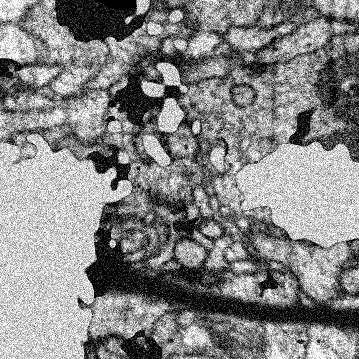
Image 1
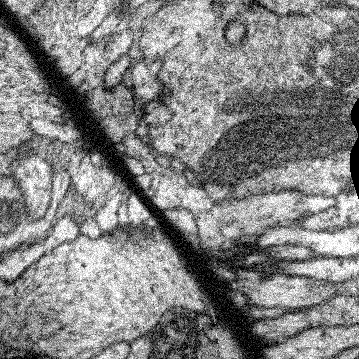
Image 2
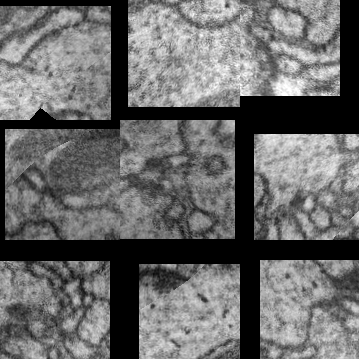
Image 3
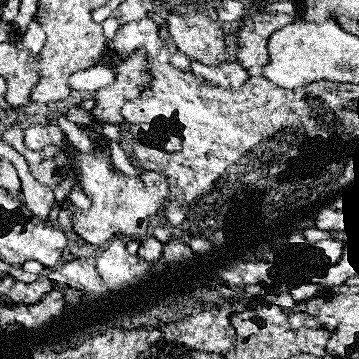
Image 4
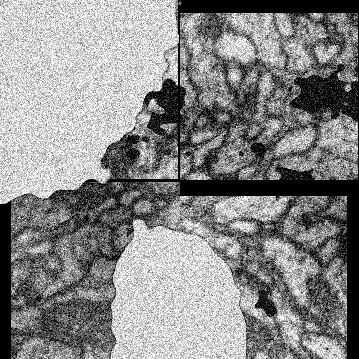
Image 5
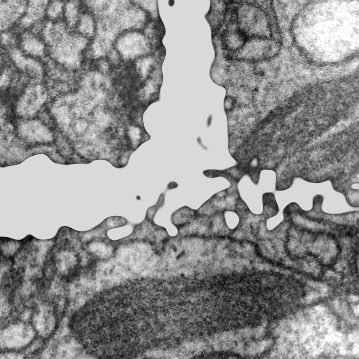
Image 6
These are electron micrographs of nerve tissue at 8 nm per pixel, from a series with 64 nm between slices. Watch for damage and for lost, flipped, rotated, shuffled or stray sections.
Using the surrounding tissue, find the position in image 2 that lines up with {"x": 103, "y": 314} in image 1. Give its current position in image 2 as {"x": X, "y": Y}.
{"x": 34, "y": 332}

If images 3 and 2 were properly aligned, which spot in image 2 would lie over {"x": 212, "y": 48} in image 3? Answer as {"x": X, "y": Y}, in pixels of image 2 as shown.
{"x": 278, "y": 36}

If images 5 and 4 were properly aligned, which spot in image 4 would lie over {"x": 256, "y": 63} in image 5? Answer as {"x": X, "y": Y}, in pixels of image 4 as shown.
{"x": 62, "y": 95}

